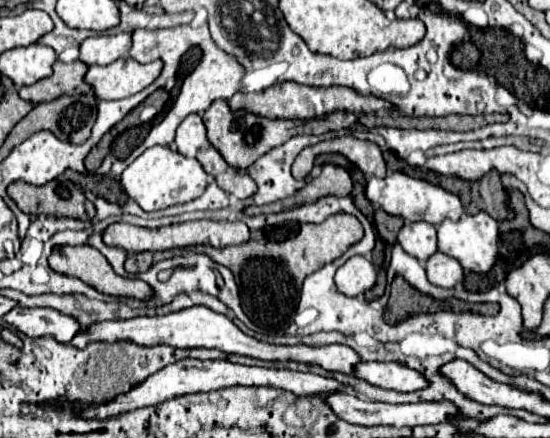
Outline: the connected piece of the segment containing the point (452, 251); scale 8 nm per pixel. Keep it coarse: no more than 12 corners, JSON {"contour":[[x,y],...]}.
{"contour":[[487,212],[437,226],[439,250],[463,270],[489,272],[499,222]]}

